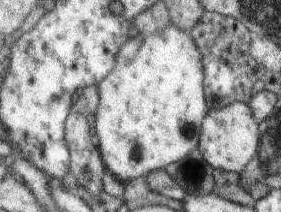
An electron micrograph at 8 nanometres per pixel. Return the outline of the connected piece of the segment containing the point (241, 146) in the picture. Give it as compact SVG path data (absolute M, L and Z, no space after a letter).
M237 102L223 108L212 108L204 122L200 149L216 168L243 174L261 151L261 123L248 103Z

